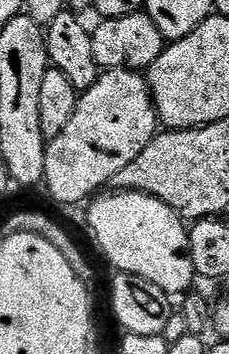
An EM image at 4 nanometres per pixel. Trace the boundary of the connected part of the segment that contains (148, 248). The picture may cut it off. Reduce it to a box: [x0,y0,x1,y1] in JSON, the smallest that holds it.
[86,190,197,296]

